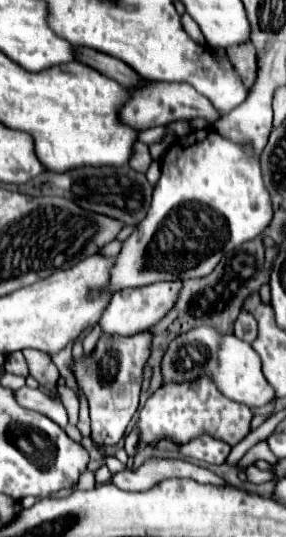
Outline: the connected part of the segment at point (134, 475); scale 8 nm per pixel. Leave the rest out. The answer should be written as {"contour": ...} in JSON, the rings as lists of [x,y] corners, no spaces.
{"contour":[[[149,459],[139,469],[123,469],[111,475],[111,483],[123,491],[147,491],[165,479],[193,479],[197,483],[209,483],[223,487],[227,485],[219,475],[199,465],[181,459]]]}

